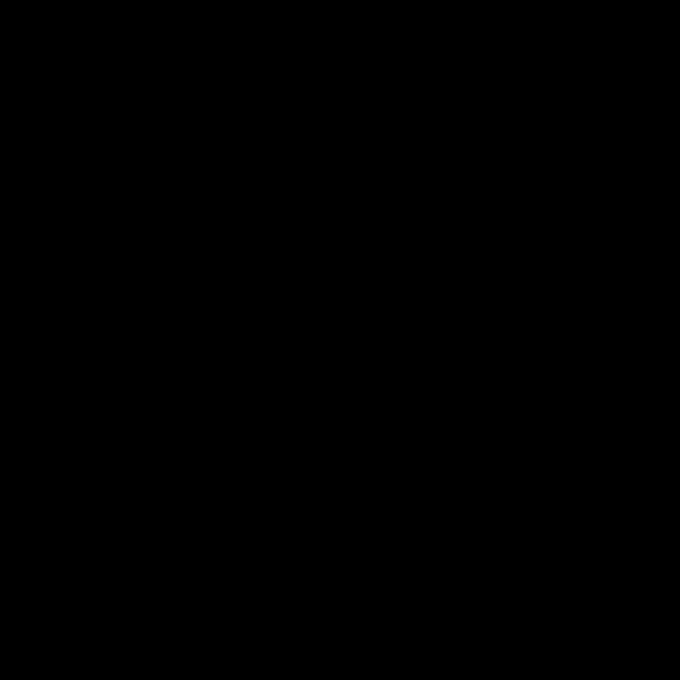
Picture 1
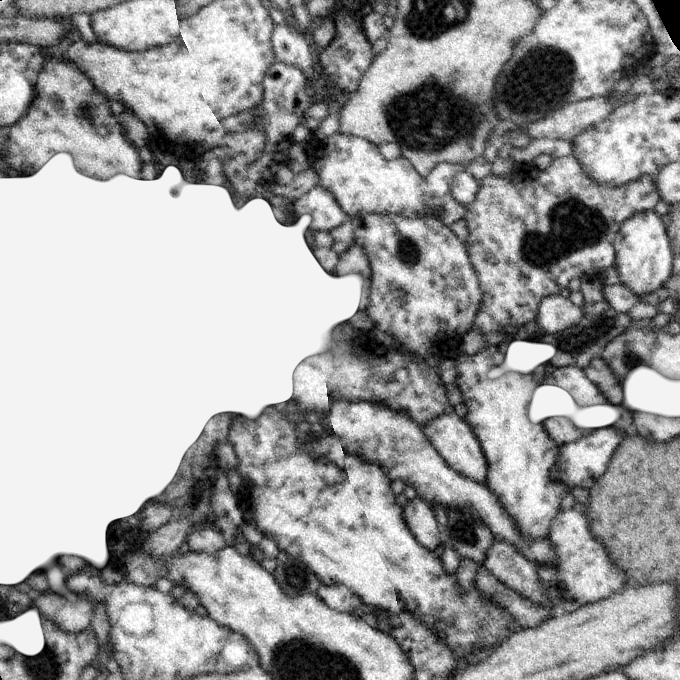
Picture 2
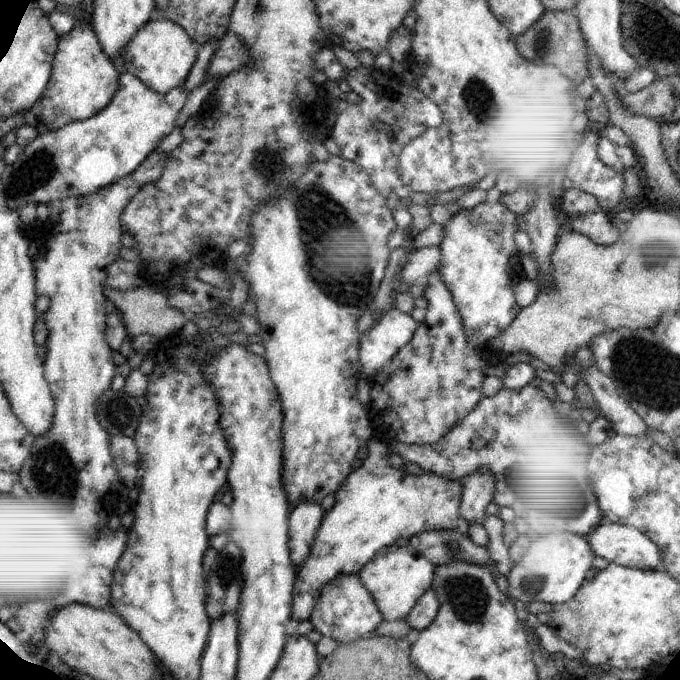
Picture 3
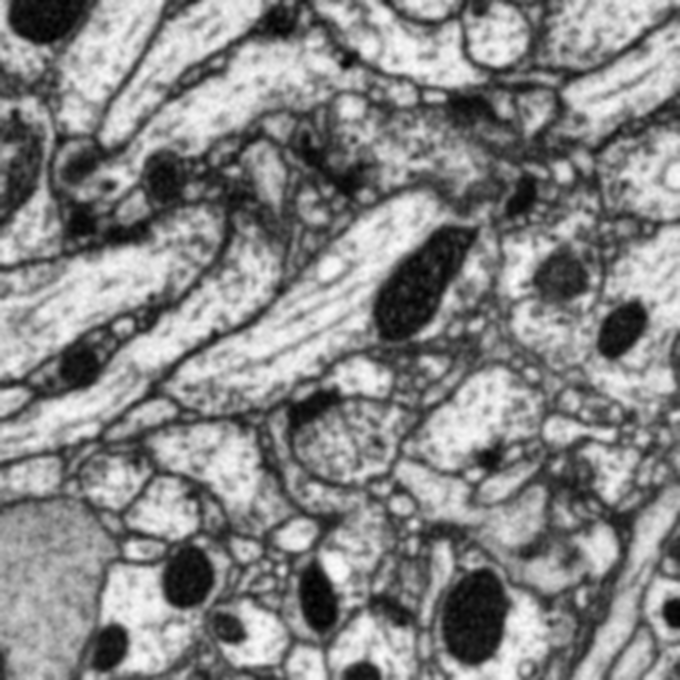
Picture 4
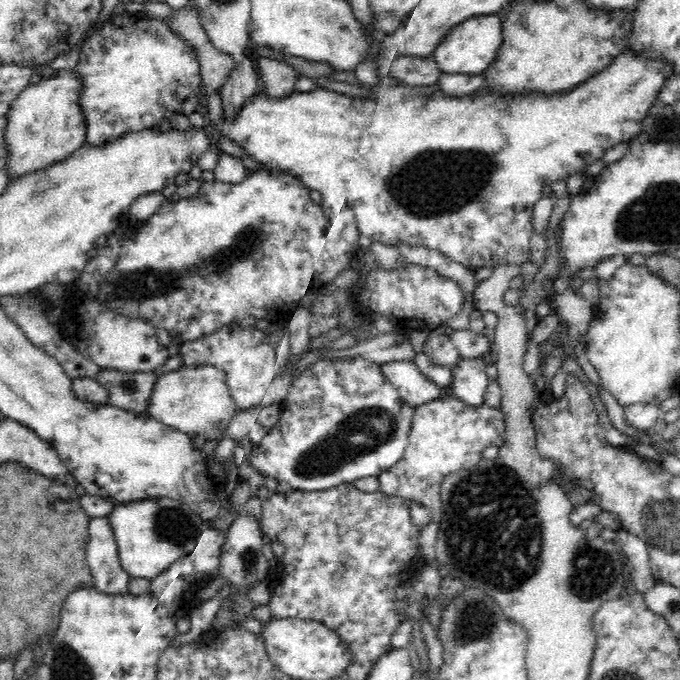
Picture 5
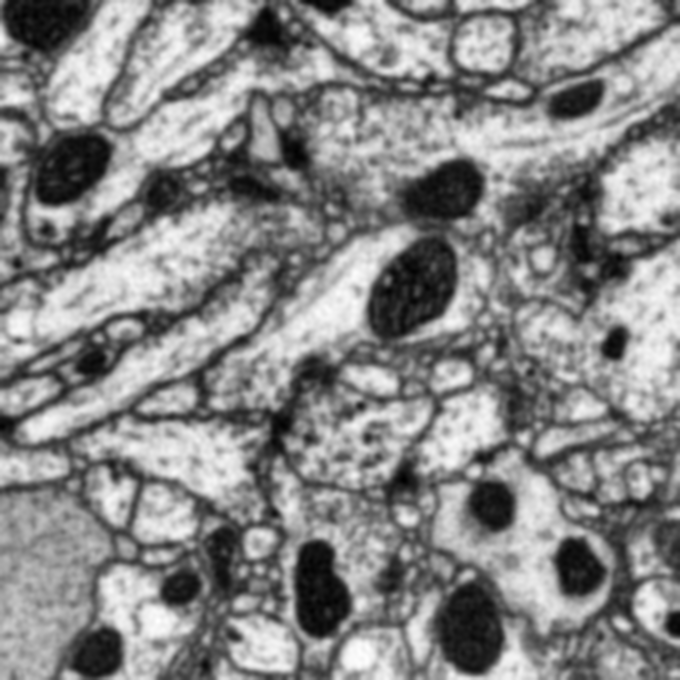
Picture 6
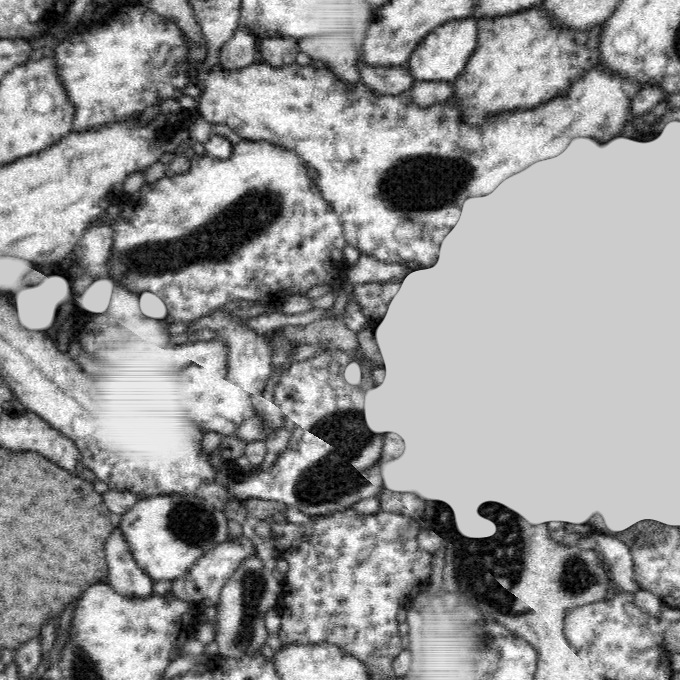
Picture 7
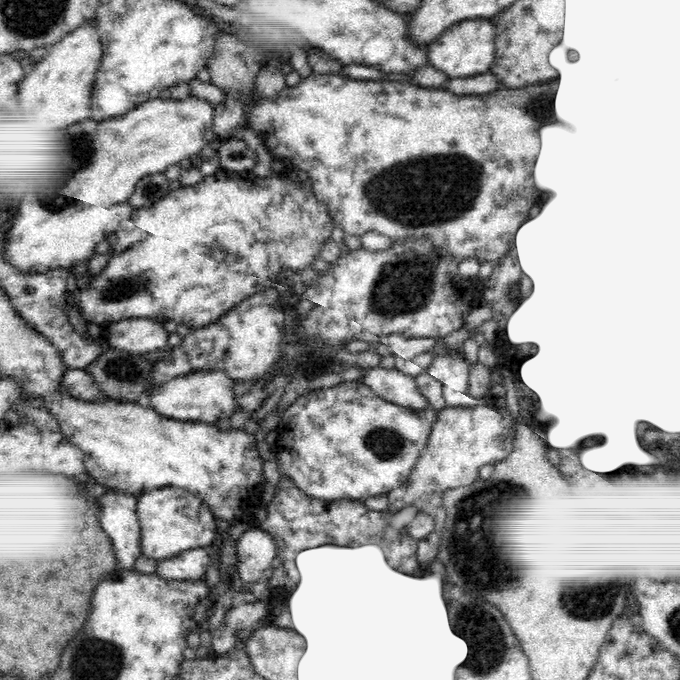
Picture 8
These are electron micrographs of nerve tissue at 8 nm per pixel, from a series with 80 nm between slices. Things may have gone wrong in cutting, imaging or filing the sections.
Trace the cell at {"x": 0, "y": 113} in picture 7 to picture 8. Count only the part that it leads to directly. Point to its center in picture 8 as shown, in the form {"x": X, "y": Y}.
{"x": 57, "y": 93}

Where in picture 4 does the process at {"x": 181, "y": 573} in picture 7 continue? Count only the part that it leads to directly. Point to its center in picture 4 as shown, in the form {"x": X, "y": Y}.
{"x": 168, "y": 510}

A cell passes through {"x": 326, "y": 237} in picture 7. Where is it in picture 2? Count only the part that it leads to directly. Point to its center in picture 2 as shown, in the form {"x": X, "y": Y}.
{"x": 348, "y": 531}

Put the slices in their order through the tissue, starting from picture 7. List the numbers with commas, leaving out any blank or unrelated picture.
7, 5, 8, 2, 6, 3, 4

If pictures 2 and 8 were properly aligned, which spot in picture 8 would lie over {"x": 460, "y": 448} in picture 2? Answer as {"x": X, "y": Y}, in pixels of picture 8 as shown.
{"x": 186, "y": 402}

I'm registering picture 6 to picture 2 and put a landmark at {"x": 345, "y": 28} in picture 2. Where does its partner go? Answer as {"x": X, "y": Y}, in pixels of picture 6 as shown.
{"x": 603, "y": 484}

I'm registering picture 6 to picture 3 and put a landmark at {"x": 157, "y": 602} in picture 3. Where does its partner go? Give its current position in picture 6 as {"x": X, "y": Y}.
{"x": 21, "y": 319}

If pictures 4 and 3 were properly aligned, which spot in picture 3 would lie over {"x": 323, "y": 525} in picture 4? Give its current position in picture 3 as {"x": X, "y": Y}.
{"x": 489, "y": 451}

